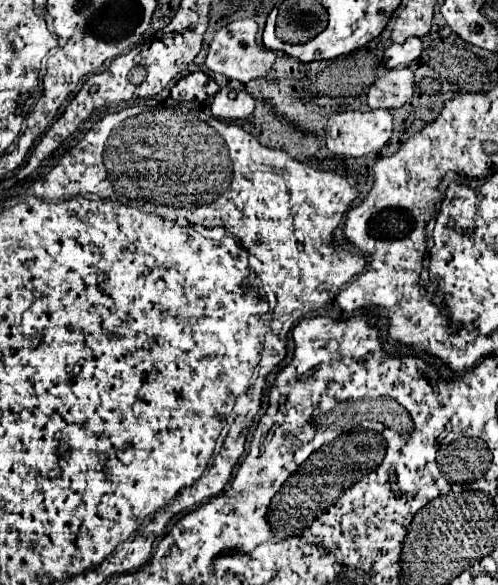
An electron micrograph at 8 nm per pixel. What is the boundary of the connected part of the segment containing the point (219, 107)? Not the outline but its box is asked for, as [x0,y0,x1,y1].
[211,90,255,120]

